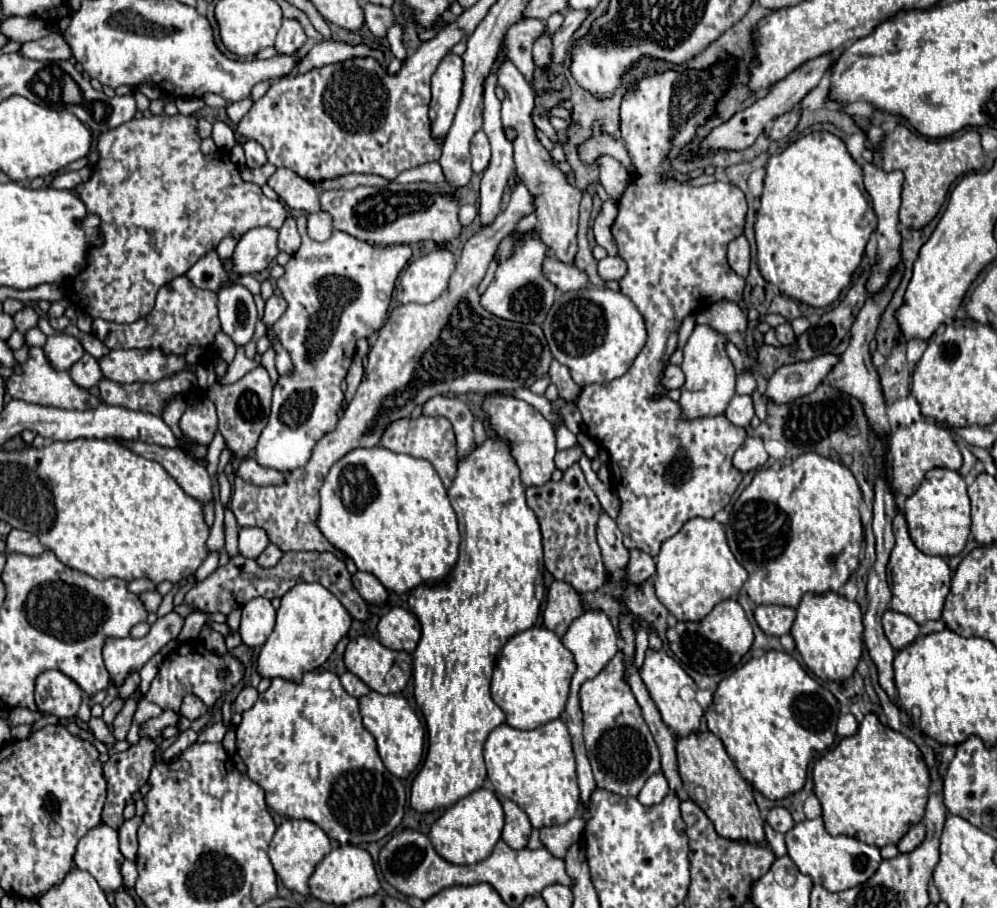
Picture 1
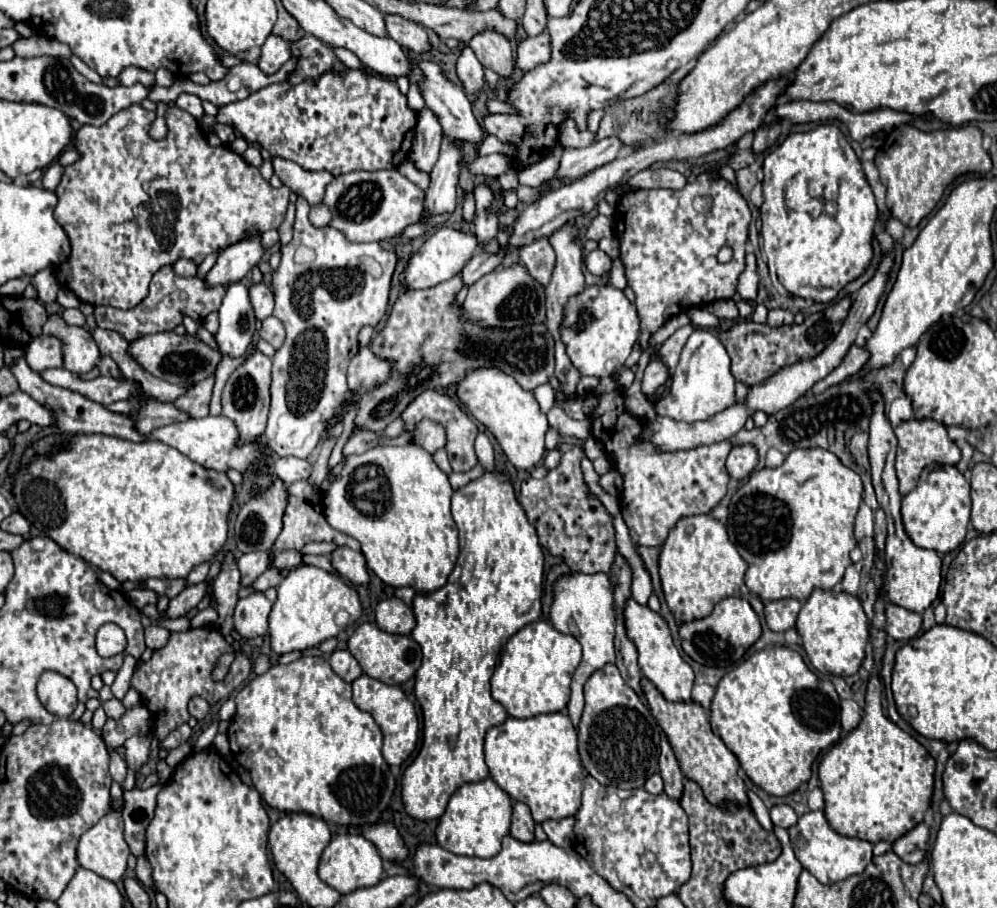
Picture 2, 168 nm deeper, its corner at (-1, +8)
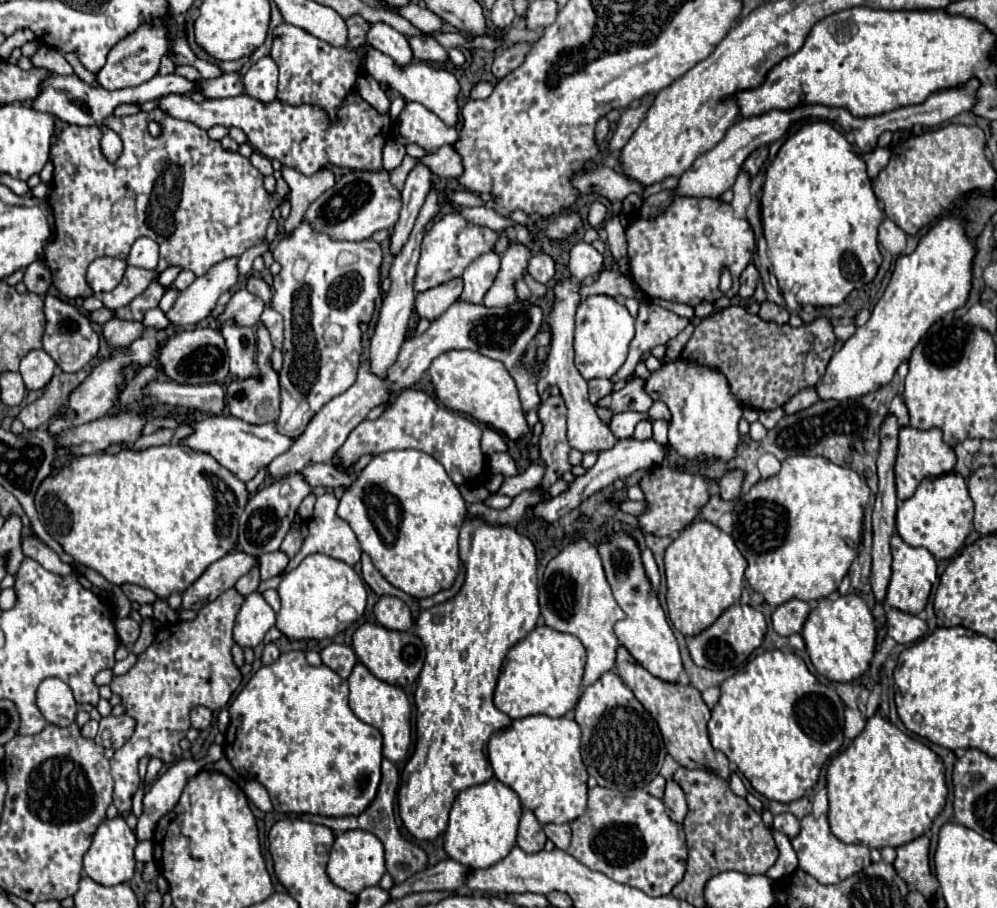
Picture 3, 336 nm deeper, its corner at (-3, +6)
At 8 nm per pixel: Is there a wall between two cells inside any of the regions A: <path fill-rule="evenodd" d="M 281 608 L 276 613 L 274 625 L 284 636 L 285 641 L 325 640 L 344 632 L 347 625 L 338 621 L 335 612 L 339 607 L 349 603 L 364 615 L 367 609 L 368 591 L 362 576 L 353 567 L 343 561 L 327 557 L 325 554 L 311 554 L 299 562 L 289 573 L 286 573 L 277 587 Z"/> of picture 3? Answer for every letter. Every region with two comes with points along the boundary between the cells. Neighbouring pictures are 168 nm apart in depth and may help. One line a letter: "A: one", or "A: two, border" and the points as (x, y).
A: one

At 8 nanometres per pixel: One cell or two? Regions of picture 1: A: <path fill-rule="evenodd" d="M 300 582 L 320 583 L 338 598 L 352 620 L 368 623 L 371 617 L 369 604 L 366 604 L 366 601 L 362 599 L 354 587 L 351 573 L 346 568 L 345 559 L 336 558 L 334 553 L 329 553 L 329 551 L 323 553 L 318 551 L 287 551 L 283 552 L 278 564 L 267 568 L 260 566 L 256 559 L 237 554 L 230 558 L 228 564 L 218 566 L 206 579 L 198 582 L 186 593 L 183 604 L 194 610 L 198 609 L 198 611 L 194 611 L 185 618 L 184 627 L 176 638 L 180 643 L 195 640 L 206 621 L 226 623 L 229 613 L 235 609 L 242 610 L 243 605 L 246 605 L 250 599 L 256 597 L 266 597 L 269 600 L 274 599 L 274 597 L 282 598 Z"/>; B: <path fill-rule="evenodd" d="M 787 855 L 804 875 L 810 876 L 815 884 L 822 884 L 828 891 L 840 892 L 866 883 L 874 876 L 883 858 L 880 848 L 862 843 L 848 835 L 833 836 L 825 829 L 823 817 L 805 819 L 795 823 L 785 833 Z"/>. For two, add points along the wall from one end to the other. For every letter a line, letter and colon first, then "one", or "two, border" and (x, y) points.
A: two, border (198, 611), (210, 613), (219, 611), (227, 616)
B: one

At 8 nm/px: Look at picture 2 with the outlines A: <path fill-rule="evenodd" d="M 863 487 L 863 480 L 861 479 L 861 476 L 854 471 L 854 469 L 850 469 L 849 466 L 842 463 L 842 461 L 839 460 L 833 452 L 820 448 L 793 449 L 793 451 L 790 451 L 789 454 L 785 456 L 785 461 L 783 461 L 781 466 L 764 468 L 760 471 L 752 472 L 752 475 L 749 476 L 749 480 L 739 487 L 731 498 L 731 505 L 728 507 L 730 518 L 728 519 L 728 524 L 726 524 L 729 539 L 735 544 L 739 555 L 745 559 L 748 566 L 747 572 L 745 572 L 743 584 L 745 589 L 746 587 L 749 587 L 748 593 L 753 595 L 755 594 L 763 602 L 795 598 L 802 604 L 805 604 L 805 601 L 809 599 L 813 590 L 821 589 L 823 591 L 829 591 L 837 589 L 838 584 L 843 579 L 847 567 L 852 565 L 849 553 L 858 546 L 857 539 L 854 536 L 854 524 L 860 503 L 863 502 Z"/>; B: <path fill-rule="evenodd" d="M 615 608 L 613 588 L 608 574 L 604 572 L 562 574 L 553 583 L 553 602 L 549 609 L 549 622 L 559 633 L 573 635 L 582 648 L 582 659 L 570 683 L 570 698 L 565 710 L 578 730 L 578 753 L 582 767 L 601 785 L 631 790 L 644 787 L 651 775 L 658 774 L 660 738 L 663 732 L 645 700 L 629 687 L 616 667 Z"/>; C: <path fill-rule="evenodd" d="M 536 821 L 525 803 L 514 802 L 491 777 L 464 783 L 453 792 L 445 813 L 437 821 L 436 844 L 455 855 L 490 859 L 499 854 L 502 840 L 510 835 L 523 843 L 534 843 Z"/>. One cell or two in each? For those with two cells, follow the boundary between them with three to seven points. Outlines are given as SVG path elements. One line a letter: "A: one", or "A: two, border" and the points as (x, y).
A: one
B: two, border (615, 664), (608, 663), (598, 668), (584, 682), (583, 707), (577, 728)
C: two, border (514, 802), (509, 826), (510, 834)

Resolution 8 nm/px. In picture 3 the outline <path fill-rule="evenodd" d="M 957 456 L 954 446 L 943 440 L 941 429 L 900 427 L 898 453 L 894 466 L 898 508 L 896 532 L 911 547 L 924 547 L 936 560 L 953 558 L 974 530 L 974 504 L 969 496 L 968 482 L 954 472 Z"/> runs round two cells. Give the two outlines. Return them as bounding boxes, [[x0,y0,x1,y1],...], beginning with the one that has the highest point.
[[894,427,957,502],[896,472,974,560]]

